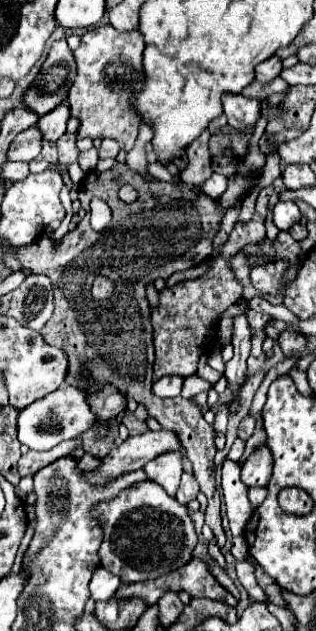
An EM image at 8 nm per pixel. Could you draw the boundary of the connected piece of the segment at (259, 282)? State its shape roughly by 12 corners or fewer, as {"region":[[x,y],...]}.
{"region":[[286,260],[256,266],[250,274],[254,288],[276,294]]}

